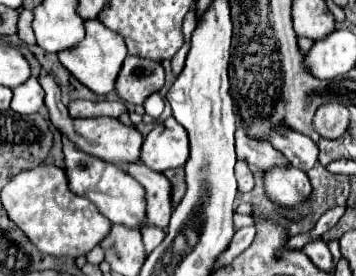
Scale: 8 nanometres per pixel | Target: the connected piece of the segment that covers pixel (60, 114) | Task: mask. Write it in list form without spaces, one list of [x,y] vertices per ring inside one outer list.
[[[45,73],[39,77],[39,83],[41,87],[45,89],[45,107],[49,109],[49,119],[53,121],[53,125],[65,133],[81,151],[89,153],[89,155],[95,155],[103,161],[109,161],[109,163],[115,163],[115,165],[129,165],[129,163],[141,163],[141,145],[143,145],[143,135],[133,129],[133,127],[127,127],[123,125],[121,121],[117,119],[111,119],[111,117],[97,117],[97,119],[77,119],[73,121],[69,115],[67,115],[67,109],[65,105],[61,103],[61,89],[59,85],[55,83],[55,77],[51,73]]]

